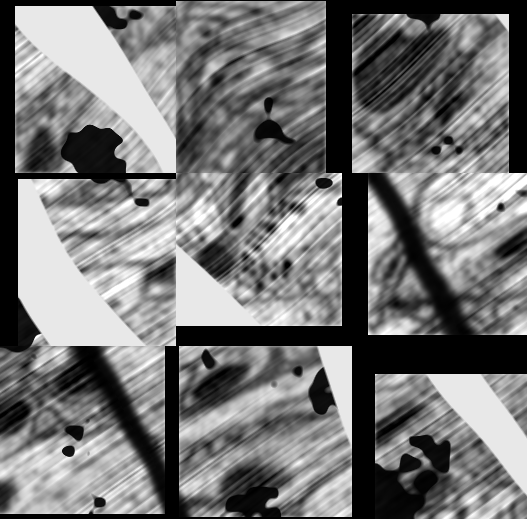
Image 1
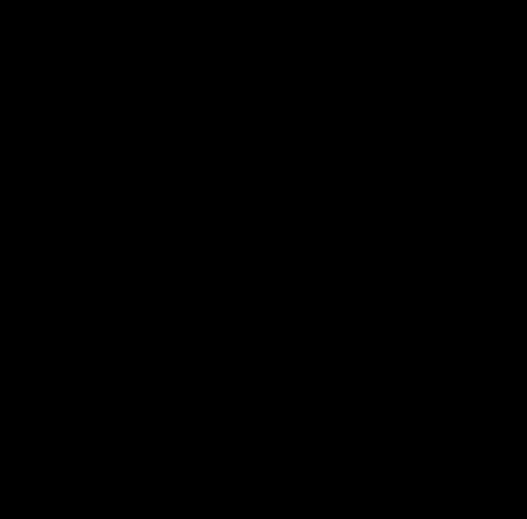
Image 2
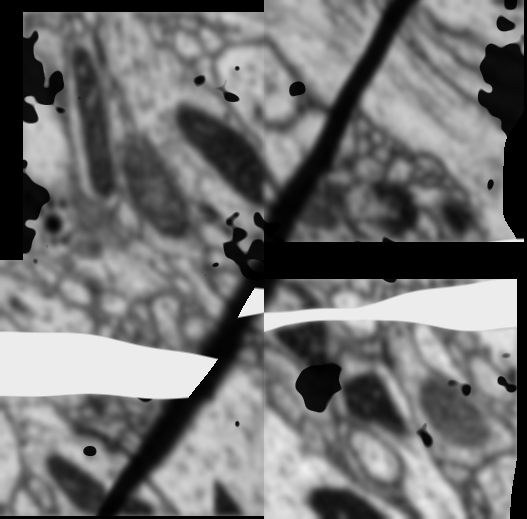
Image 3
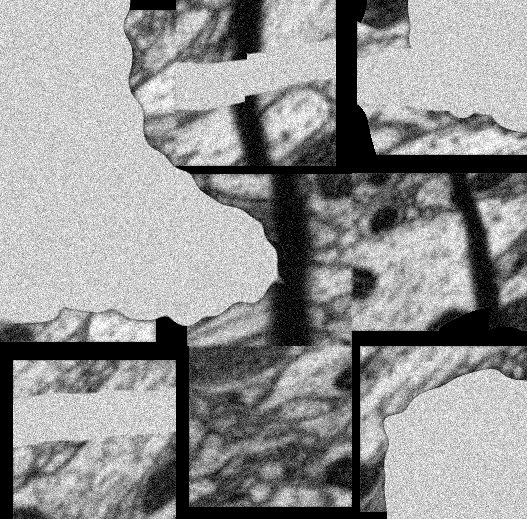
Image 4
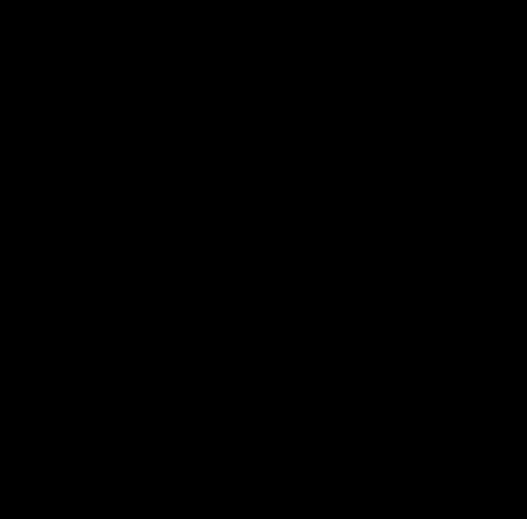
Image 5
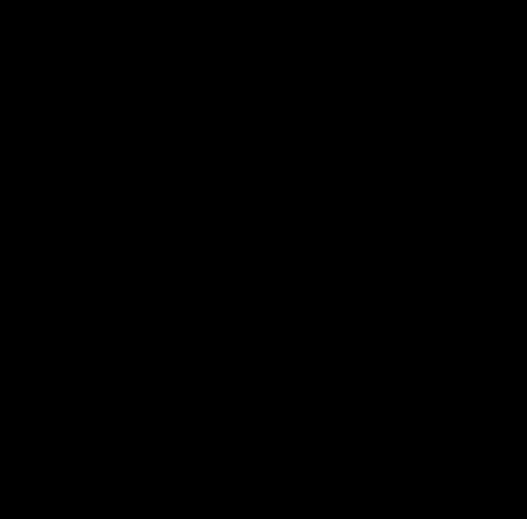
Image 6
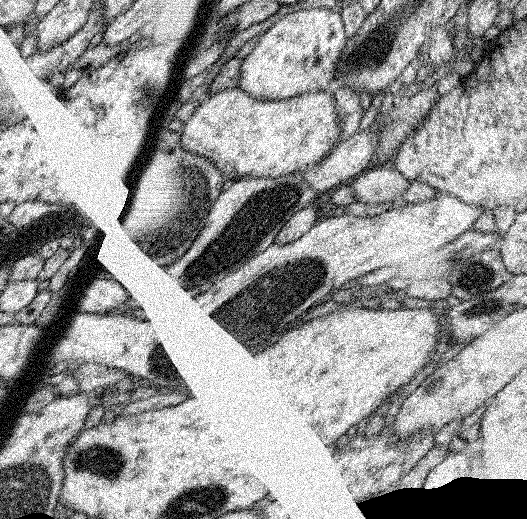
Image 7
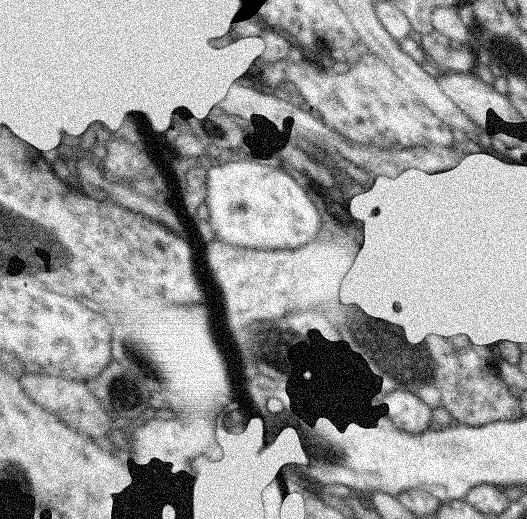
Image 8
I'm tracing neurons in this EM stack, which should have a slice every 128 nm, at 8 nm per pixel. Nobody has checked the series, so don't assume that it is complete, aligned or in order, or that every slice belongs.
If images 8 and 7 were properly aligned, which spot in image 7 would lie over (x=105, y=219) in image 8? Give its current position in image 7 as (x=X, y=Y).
(x=460, y=101)

